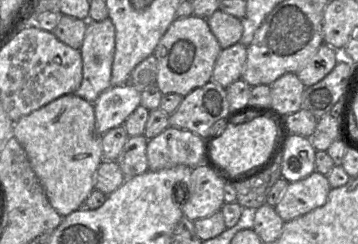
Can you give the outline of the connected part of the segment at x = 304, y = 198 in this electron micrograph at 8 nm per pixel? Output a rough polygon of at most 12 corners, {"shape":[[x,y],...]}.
{"shape":[[316,170],[289,182],[275,210],[284,222],[325,204],[328,178]]}

